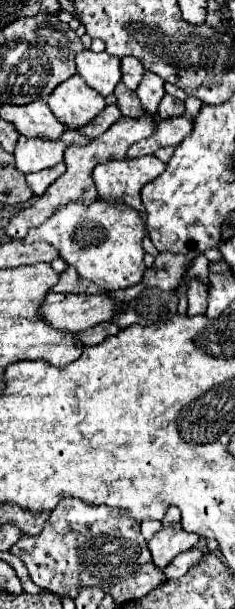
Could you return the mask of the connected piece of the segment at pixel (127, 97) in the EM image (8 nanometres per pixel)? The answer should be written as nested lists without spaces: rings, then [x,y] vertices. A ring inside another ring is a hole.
[[[122,82],[116,86],[114,94],[116,94],[116,98],[118,98],[118,106],[120,106],[120,110],[122,110],[122,116],[140,118],[140,116],[144,114],[142,104],[138,102],[138,94],[132,92],[132,90],[126,90],[126,86],[122,86]]]

